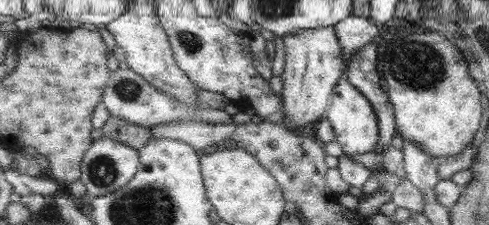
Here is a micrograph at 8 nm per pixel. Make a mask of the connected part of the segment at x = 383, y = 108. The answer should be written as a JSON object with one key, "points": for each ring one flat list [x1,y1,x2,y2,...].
{"points":[[374,41,354,54,352,62,347,63,345,75,372,102,378,114,380,139,375,151,388,149,392,145,392,137,398,132,397,121,395,106,382,87,382,77,378,73,378,47]]}

